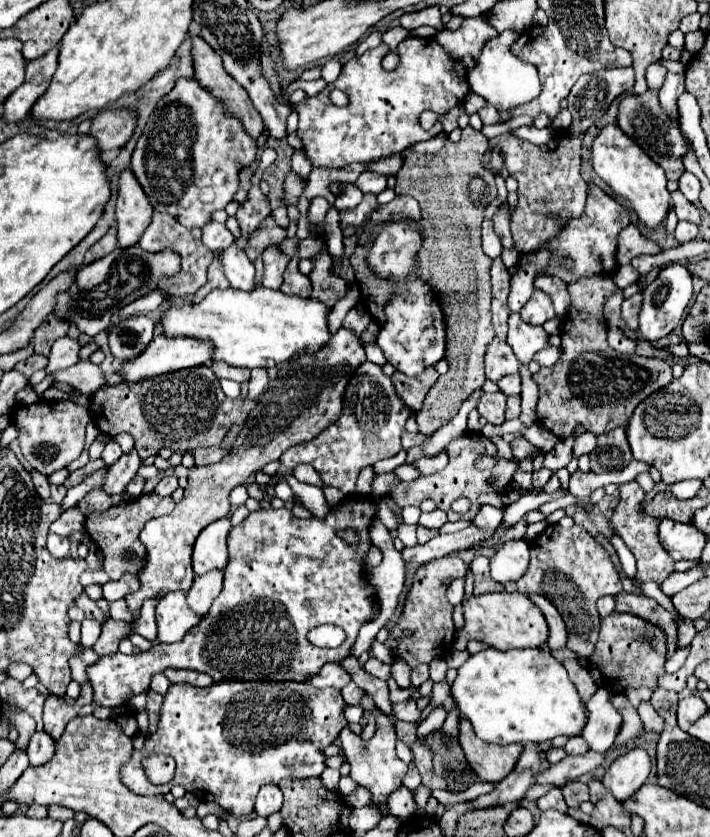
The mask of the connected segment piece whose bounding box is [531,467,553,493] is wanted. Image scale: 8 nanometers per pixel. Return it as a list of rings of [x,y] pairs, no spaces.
[[[545,467],[539,469],[537,473],[533,473],[533,481],[531,481],[531,483],[533,483],[533,493],[541,493],[551,475],[553,475],[553,471],[549,471],[549,469],[545,469]]]

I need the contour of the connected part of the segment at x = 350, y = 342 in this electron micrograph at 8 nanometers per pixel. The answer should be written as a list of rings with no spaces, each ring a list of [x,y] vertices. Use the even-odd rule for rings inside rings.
[[[341,327],[331,337],[325,349],[315,355],[301,355],[297,361],[289,363],[287,367],[279,367],[277,373],[271,375],[269,387],[259,395],[257,405],[249,411],[249,417],[245,419],[243,429],[229,455],[225,455],[219,463],[197,469],[193,467],[189,471],[185,497],[169,515],[151,519],[141,531],[141,541],[147,547],[147,565],[139,573],[141,589],[125,597],[135,617],[139,617],[139,609],[145,599],[165,595],[169,591],[189,589],[195,577],[191,567],[191,553],[201,529],[229,515],[229,493],[237,485],[243,485],[267,463],[277,461],[289,447],[301,441],[311,441],[313,437],[317,437],[317,433],[337,421],[343,409],[345,385],[349,383],[349,377],[355,373],[355,369],[359,369],[359,365],[363,365],[365,361],[365,349],[359,343],[357,335]]]

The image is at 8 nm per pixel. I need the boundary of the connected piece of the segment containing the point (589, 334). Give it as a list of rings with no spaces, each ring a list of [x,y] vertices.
[[[583,277],[569,285],[571,309],[563,319],[561,357],[555,365],[539,369],[533,379],[539,385],[537,419],[557,439],[567,439],[581,425],[593,435],[607,433],[619,425],[627,425],[633,409],[651,393],[673,381],[671,365],[661,359],[641,357],[637,353],[617,353],[607,343],[607,325],[603,307],[617,293],[611,277]]]

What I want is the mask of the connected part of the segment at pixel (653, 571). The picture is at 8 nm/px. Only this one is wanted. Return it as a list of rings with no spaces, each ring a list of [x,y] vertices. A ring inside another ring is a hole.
[[[629,481],[625,485],[619,485],[619,505],[615,507],[611,519],[609,519],[609,529],[613,533],[617,533],[625,545],[631,549],[631,553],[637,559],[637,579],[639,581],[655,581],[661,583],[665,581],[665,577],[669,577],[673,573],[673,565],[675,561],[669,557],[669,553],[665,553],[659,537],[657,537],[657,527],[659,527],[659,517],[649,517],[643,511],[643,503],[645,501],[645,491],[637,485],[637,481]]]

